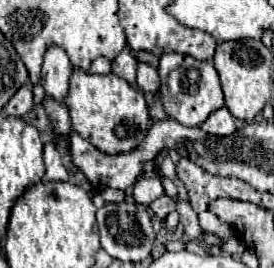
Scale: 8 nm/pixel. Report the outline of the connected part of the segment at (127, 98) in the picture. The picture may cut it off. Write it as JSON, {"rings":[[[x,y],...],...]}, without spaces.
{"rings":[[[73,70],[65,98],[71,124],[77,134],[107,154],[121,154],[137,148],[149,128],[149,112],[143,92],[115,74],[89,74]]]}

